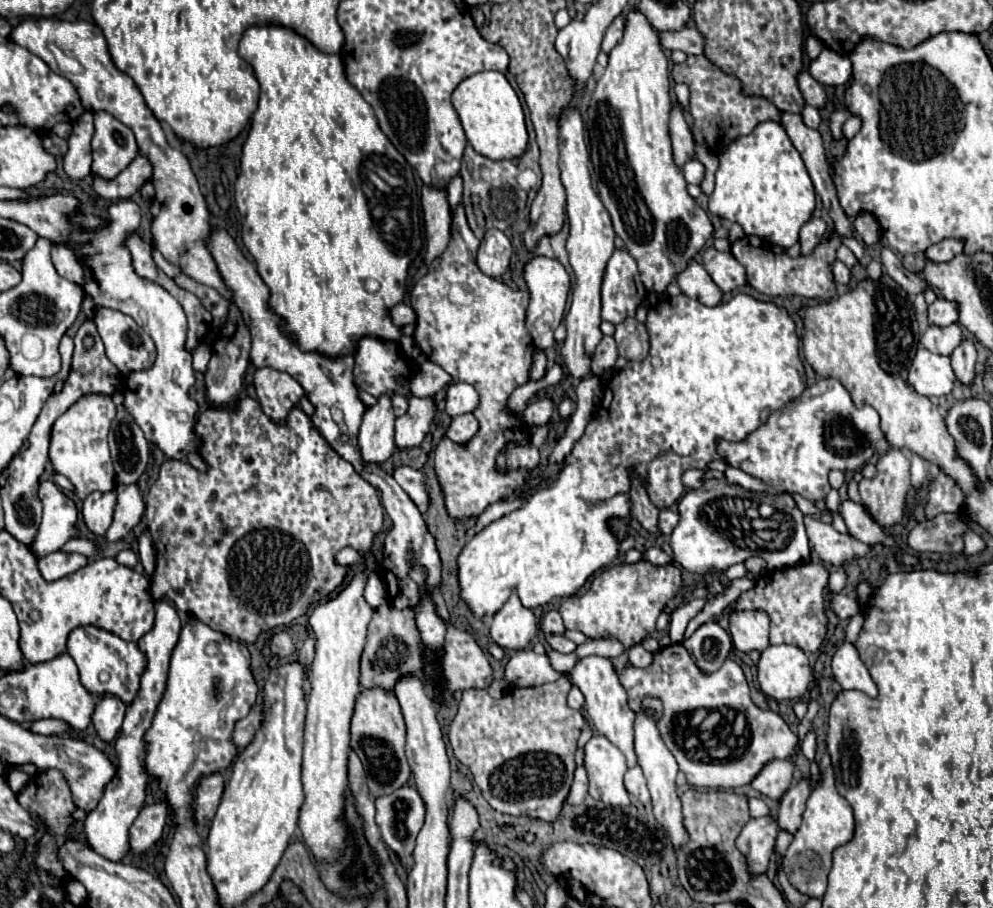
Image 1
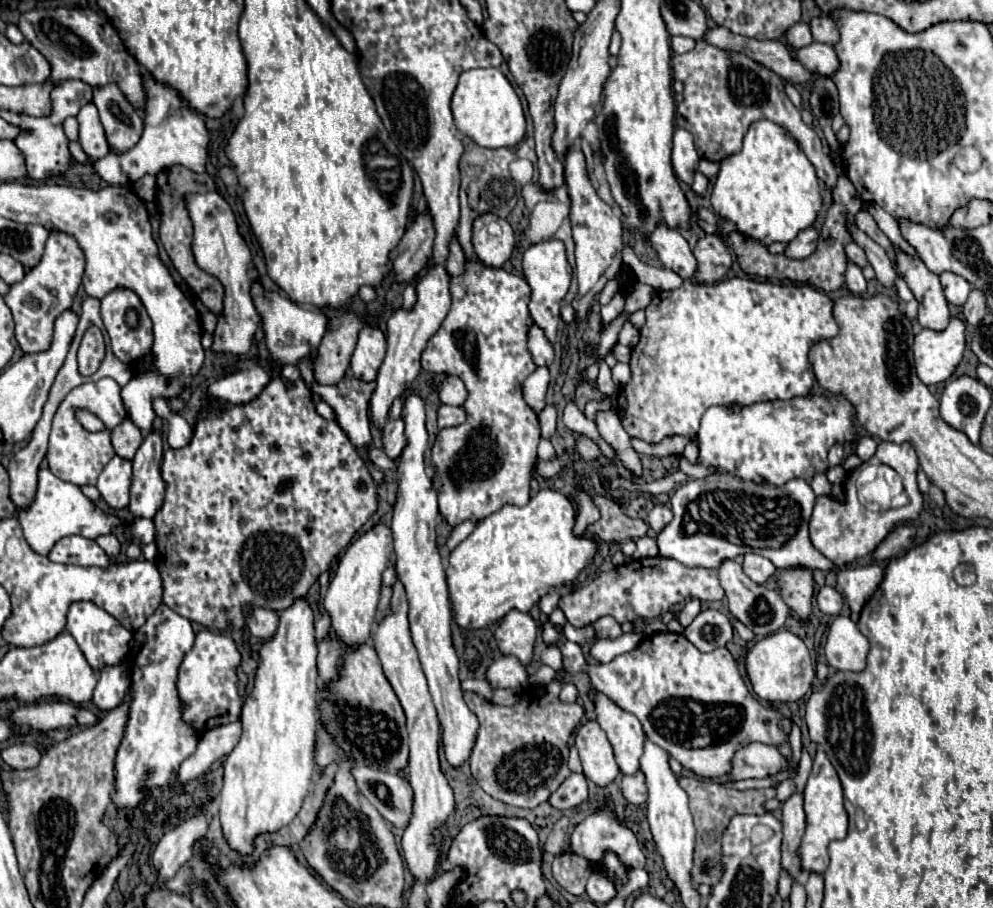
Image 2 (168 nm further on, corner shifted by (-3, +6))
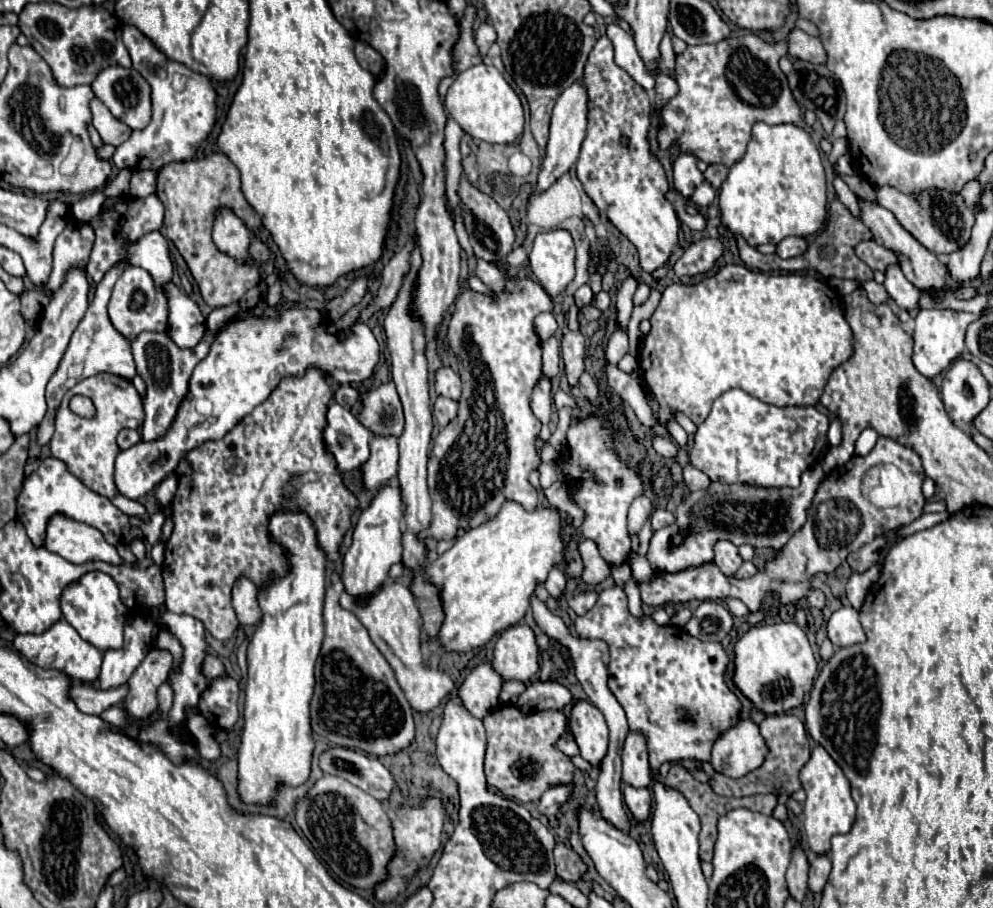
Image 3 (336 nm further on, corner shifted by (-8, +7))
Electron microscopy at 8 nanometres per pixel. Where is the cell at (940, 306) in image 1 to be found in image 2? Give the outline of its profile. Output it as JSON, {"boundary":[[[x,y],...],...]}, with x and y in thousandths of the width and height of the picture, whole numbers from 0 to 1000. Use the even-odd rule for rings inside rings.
{"boundary":[[[951,298],[951,303],[947,303],[947,309],[949,309],[955,334],[969,338],[975,329],[979,314],[973,307],[967,307],[967,303],[959,303],[959,298]]]}

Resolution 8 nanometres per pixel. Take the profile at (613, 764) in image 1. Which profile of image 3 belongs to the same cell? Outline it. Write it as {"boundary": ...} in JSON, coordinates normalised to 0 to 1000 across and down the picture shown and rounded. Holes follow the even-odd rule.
{"boundary":[[[581,773],[575,782],[573,802],[579,811],[585,833],[595,844],[603,846],[611,830],[613,819],[613,804],[607,786],[593,773]]]}

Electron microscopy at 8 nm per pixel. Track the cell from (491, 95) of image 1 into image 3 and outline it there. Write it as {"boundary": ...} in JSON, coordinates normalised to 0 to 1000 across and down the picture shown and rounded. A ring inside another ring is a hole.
{"boundary":[[[478,70],[458,86],[448,106],[448,119],[452,128],[476,152],[494,159],[517,159],[529,137],[529,126],[521,101],[511,93],[498,73]]]}

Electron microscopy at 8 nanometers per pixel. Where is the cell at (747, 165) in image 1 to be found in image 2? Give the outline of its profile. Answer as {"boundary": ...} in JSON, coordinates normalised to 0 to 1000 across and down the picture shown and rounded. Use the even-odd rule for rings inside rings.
{"boundary":[[[759,133],[749,149],[747,166],[725,177],[723,197],[717,208],[717,228],[725,239],[737,243],[747,259],[753,259],[769,270],[775,270],[779,265],[794,268],[804,259],[804,254],[814,252],[822,243],[822,237],[828,228],[822,186],[818,184],[802,153],[798,153],[798,149],[790,140],[777,133]]]}

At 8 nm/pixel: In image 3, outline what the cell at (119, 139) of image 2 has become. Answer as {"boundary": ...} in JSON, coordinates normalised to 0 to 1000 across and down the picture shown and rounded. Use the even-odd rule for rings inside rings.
{"boundary":[[[110,73],[92,93],[96,106],[132,143],[144,143],[152,132],[150,93],[136,75]]]}

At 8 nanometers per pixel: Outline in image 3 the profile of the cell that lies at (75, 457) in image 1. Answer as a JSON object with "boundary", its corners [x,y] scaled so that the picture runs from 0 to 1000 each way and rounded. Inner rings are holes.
{"boundary":[[[98,412],[94,416],[82,419],[78,425],[74,425],[61,441],[57,463],[55,463],[55,478],[49,487],[51,500],[65,509],[69,520],[78,524],[90,540],[114,548],[118,544],[118,537],[114,535],[114,509],[120,500],[120,491],[116,487],[118,478],[124,471],[140,471],[144,467],[144,441],[138,434],[134,421],[116,414],[116,412]],[[76,436],[90,436],[98,449],[96,460],[80,460],[69,452],[69,441]]]}

